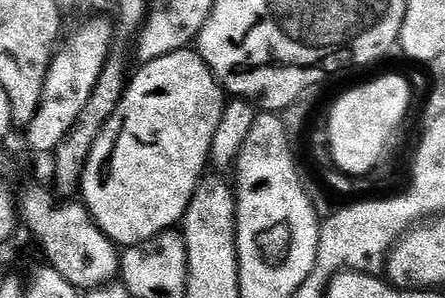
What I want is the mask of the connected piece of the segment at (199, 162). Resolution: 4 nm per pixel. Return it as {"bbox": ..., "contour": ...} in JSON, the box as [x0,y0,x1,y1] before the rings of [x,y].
{"bbox":[80,49,227,248],"contour":[[[196,49],[176,50],[167,56],[144,63],[137,75],[128,79],[125,95],[117,111],[109,118],[109,125],[91,148],[91,156],[81,177],[80,201],[93,222],[118,247],[128,248],[151,240],[151,236],[172,230],[184,219],[187,208],[197,191],[197,185],[206,177],[205,165],[210,165],[211,140],[215,128],[223,120],[227,101],[209,66]]]}

